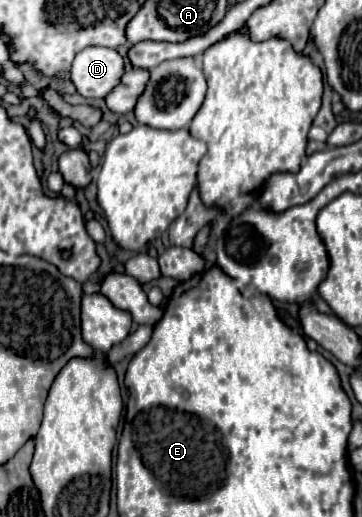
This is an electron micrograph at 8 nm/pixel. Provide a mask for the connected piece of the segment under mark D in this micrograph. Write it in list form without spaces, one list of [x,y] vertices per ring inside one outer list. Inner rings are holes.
[[[101,46],[83,48],[71,64],[71,82],[85,98],[103,98],[123,74],[123,58]]]

